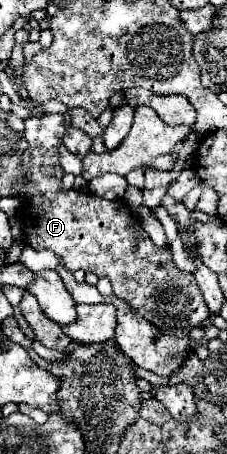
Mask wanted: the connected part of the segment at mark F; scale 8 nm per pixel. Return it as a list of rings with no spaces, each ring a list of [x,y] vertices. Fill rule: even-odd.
[[[44,114],[26,120],[24,136],[28,150],[22,160],[28,180],[22,198],[26,244],[34,250],[54,252],[68,272],[84,270],[98,278],[108,278],[114,296],[126,300],[134,312],[144,320],[150,320],[160,332],[176,338],[188,336],[192,328],[200,326],[210,316],[194,276],[178,270],[170,248],[156,246],[124,202],[106,200],[92,192],[62,188],[64,171],[58,157],[58,148],[62,146],[66,132],[62,122],[64,118],[60,114]]]

